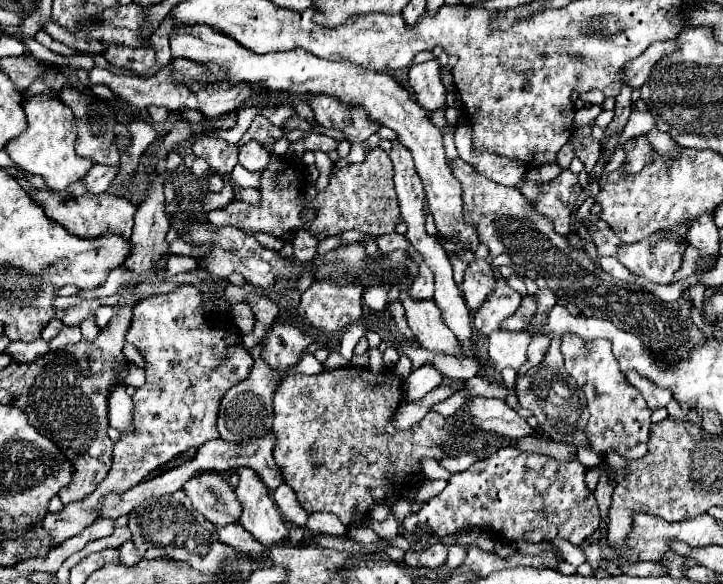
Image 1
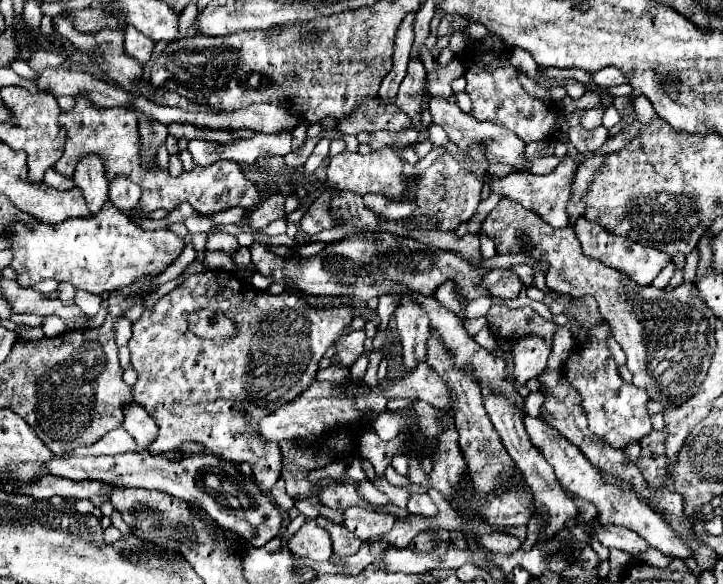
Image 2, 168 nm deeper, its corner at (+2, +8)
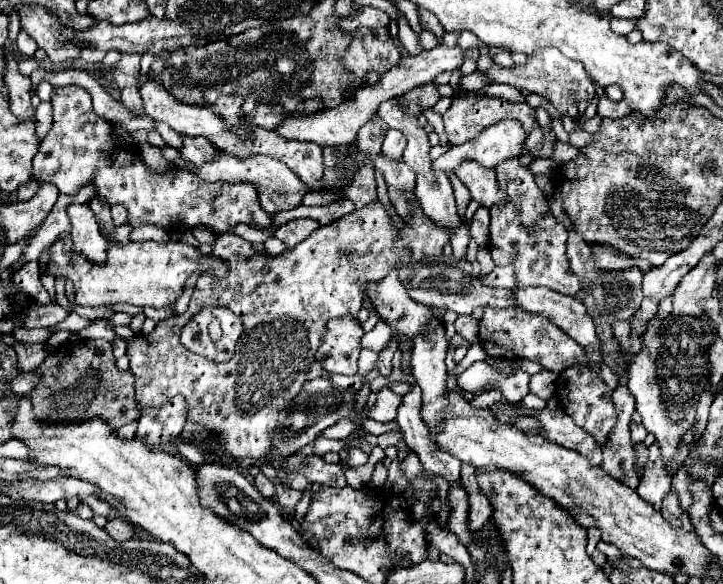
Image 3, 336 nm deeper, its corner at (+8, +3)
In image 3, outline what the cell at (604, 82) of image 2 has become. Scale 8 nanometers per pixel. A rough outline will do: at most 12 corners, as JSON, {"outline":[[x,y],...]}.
{"outline":[[553,47],[523,67],[493,65],[491,83],[547,97],[581,117],[597,85]]}

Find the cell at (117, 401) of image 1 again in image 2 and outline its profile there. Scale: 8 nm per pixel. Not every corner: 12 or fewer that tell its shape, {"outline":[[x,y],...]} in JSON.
{"outline":[[127,406],[123,428],[147,450],[157,438],[155,420],[143,406]]}

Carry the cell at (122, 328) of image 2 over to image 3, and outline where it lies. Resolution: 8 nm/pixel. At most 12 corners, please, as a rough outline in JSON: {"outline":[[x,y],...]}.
{"outline":[[93,319],[85,329],[73,331],[79,339],[117,337],[107,319]]}

